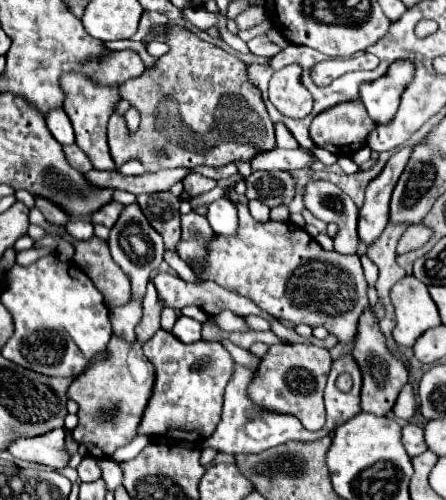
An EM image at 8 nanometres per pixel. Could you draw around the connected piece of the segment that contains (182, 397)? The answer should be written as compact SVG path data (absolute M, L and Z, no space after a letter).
M159 330L143 344L147 360L155 366L155 390L143 412L137 436L199 442L211 436L221 420L225 384L233 374L233 358L219 342L199 340L183 344L171 332Z

